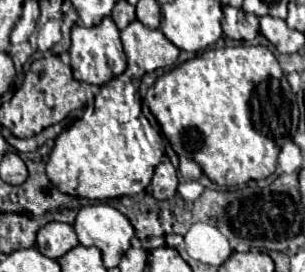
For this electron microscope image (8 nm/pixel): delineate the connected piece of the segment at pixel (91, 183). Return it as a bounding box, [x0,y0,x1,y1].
[47,21,179,199]

